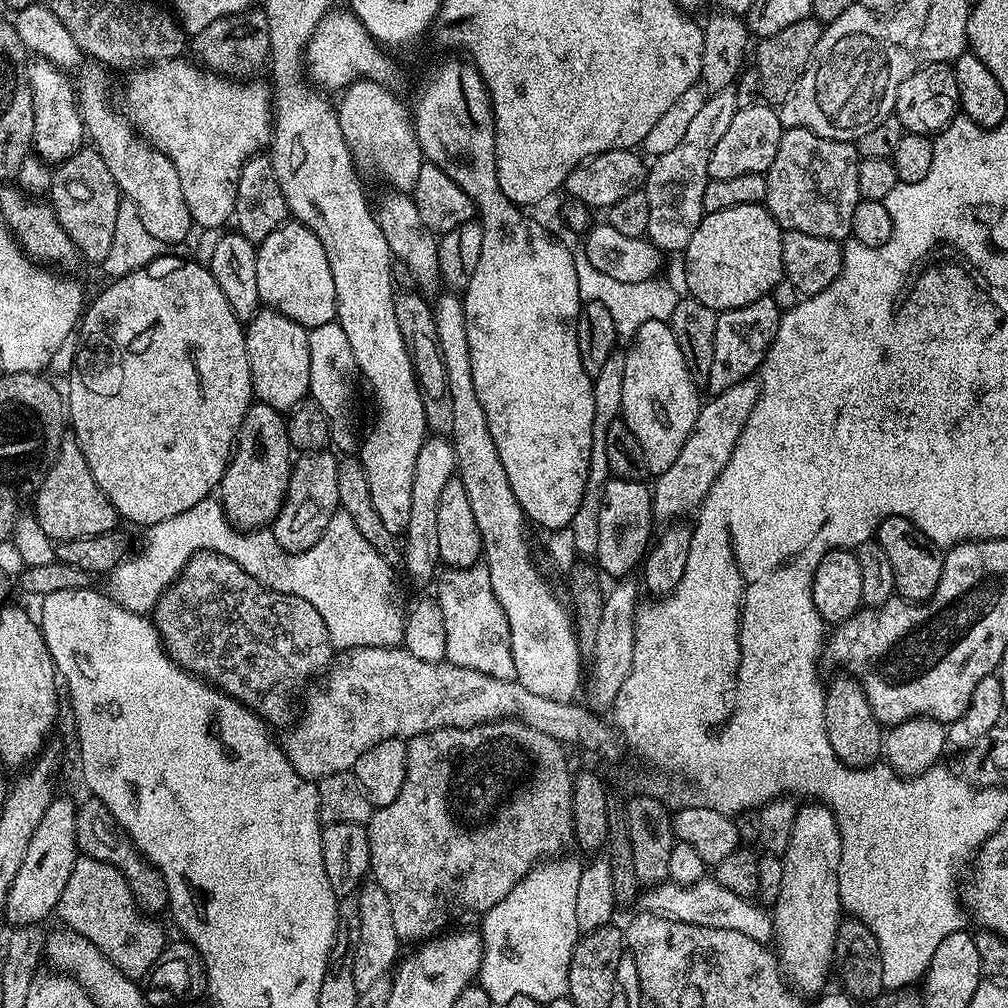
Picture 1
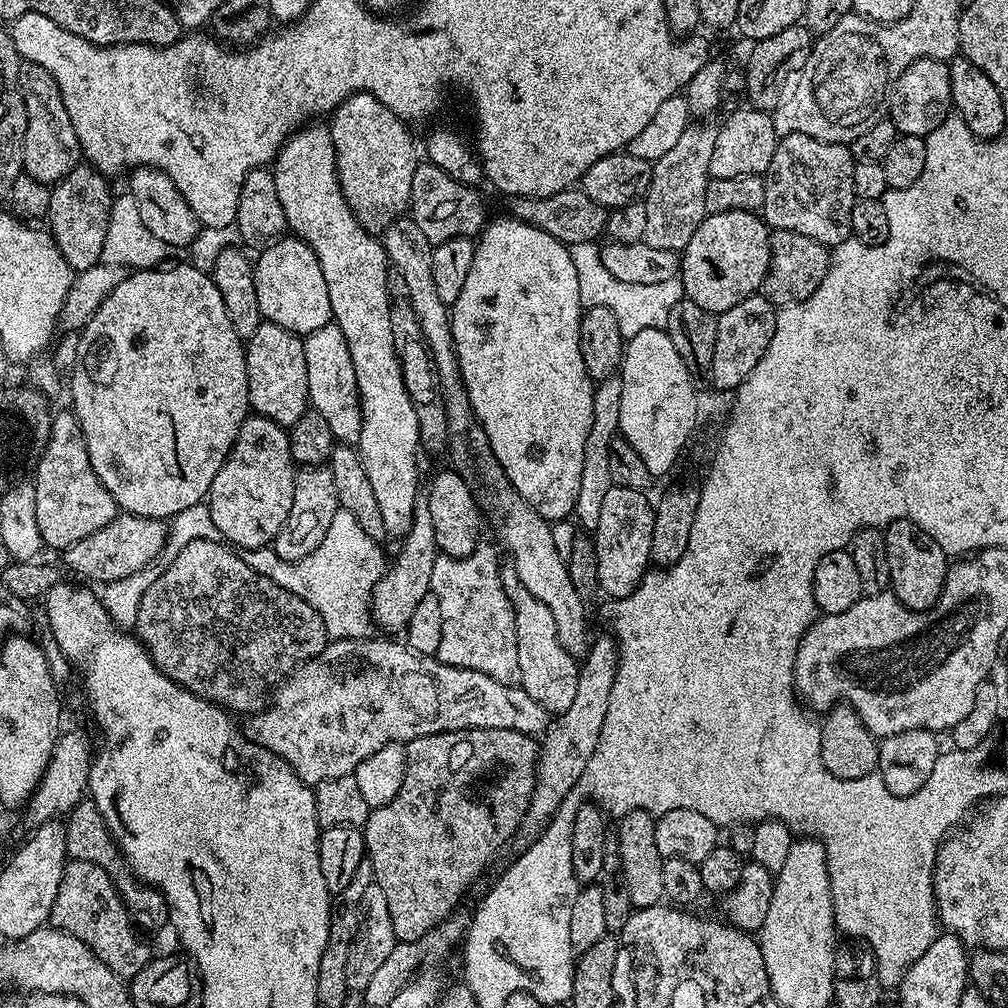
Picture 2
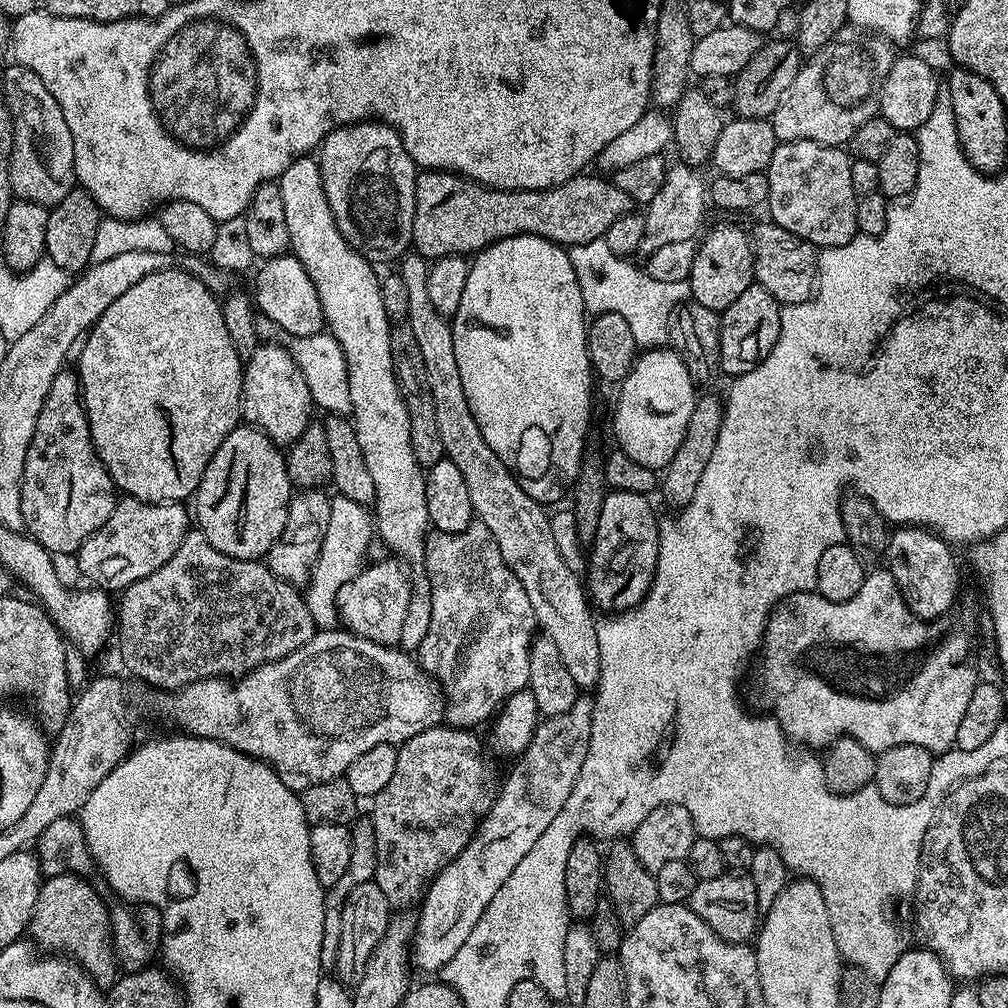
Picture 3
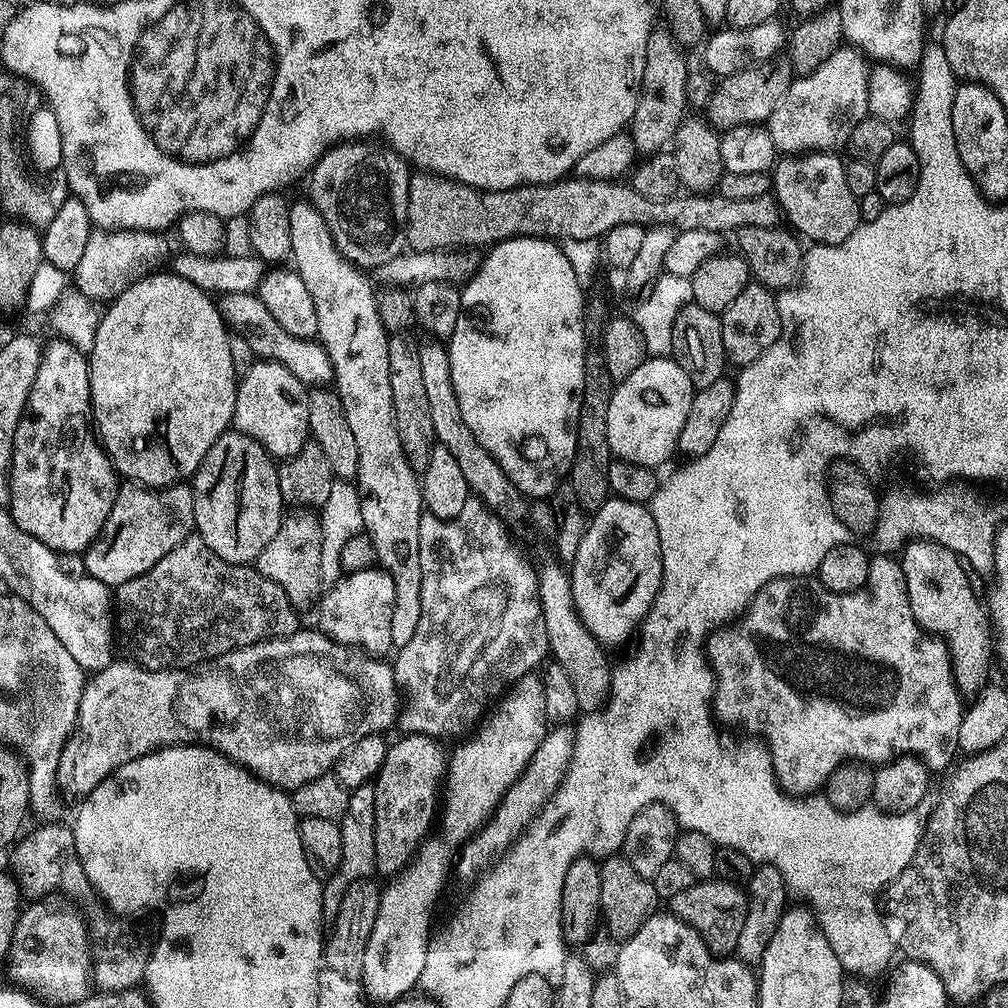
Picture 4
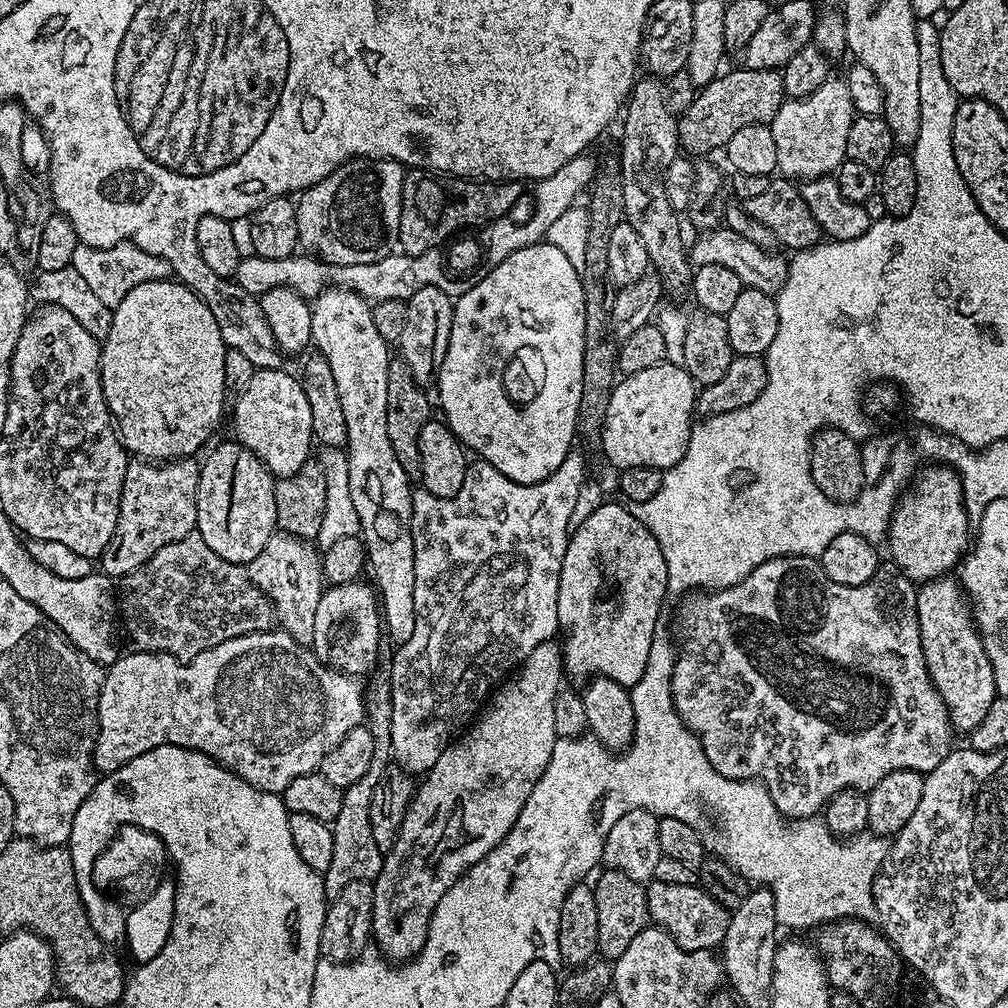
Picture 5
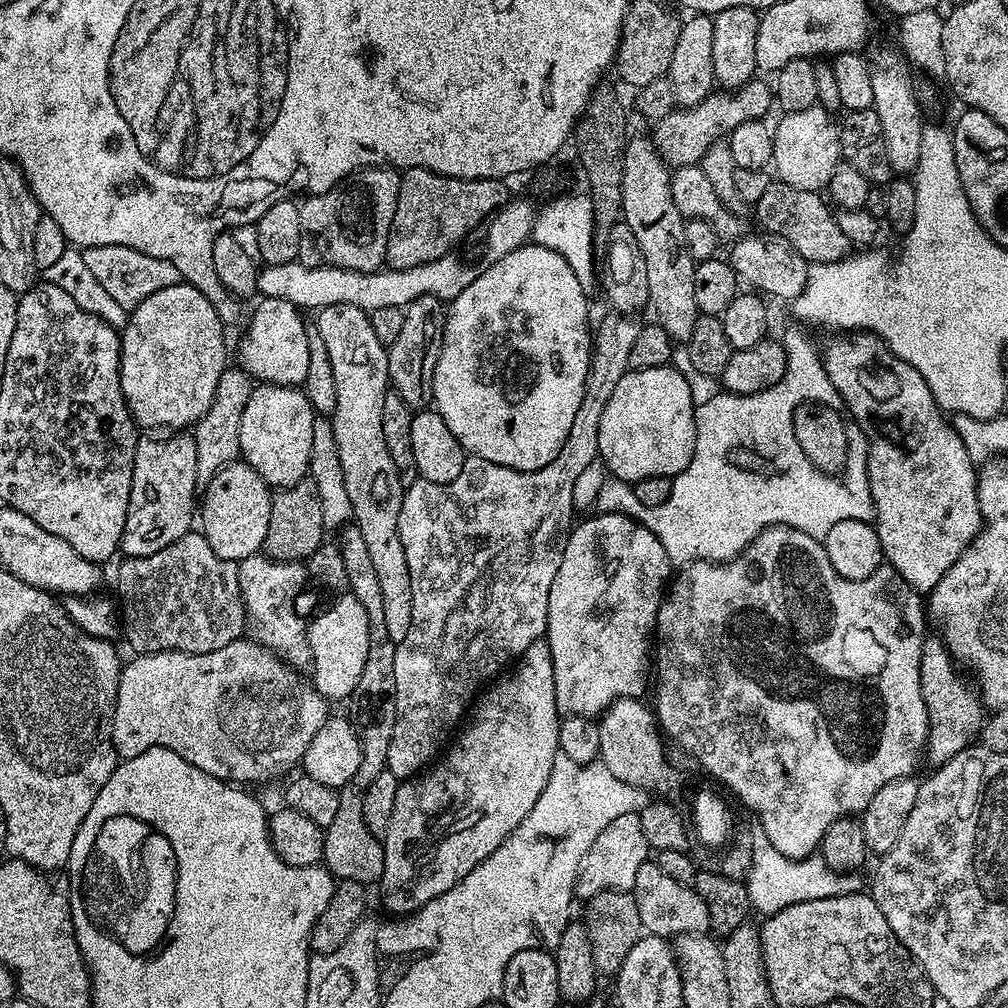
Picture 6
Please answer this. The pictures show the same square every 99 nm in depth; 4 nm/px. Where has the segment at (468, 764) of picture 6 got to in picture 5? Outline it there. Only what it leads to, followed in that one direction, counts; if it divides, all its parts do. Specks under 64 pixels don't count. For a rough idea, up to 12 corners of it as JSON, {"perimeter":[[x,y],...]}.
{"perimeter":[[534,646],[412,793],[371,939],[430,918],[514,826],[558,739],[564,654]]}

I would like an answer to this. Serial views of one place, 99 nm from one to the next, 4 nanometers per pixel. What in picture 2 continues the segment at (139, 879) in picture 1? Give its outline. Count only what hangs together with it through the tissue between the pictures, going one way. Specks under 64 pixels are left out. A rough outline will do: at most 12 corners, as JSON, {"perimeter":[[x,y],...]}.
{"perimeter":[[85,798],[64,829],[64,851],[108,872],[137,929],[169,923],[163,891],[136,884],[104,825]]}

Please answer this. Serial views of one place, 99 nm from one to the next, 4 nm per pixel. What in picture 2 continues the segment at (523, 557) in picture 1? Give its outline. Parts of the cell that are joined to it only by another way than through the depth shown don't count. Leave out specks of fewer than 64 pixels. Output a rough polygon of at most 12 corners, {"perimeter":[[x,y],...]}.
{"perimeter":[[511,566],[519,687],[559,714],[574,706],[580,669],[562,650],[554,614]]}

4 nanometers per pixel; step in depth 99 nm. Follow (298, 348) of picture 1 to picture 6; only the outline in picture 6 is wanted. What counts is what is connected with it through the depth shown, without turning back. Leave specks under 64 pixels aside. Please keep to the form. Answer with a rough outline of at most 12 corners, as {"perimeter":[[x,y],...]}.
{"perimeter":[[253,387],[240,456],[273,490],[308,476],[299,387]]}

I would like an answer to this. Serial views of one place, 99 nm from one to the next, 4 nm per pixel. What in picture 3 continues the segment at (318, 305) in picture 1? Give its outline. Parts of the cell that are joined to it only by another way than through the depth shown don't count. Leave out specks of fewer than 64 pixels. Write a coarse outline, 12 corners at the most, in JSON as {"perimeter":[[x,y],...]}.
{"perimeter":[[297,256],[259,268],[254,304],[289,336],[325,331],[318,290]]}

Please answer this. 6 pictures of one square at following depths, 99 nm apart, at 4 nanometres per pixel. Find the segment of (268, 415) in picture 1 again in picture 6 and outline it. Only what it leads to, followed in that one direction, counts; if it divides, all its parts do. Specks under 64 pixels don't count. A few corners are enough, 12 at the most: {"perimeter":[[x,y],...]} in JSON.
{"perimeter":[[233,462],[207,481],[198,524],[218,558],[257,555],[273,489]]}

